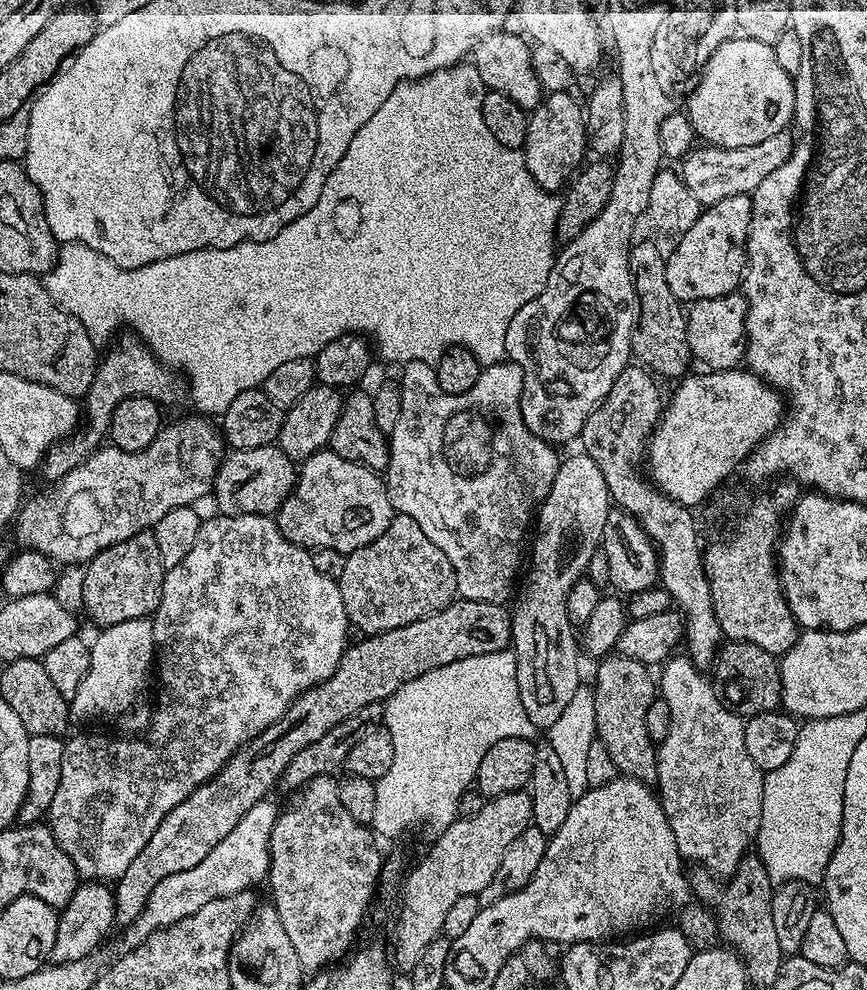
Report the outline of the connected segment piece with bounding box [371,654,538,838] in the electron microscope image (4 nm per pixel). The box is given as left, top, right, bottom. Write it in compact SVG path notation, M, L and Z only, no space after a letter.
M497 654L494 656L475 656L469 660L459 660L450 662L450 666L438 666L438 670L430 670L402 686L394 693L389 700L385 700L383 727L388 729L390 738L394 738L394 762L390 762L390 770L382 774L382 778L376 781L376 797L374 798L375 809L371 827L377 837L400 836L407 828L416 828L419 824L425 824L428 828L433 828L433 833L439 834L455 822L458 810L458 800L464 791L471 789L476 782L478 768L485 757L487 750L494 744L506 738L520 738L532 740L537 735L536 728L531 724L526 716L526 711L522 708L521 699L518 692L518 679L515 678L516 659L512 654Z

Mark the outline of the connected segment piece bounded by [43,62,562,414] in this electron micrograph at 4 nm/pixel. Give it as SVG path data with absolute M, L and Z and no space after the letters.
M461 62L452 68L431 72L421 80L405 80L394 89L390 98L386 98L386 102L382 102L382 106L378 106L378 114L374 114L374 118L370 118L370 122L366 122L366 126L362 126L358 134L354 134L354 142L346 146L346 154L342 154L338 166L334 166L334 170L326 178L326 186L322 186L322 194L318 194L316 205L294 222L290 222L290 226L283 228L274 238L247 240L244 244L235 244L229 248L190 250L174 258L150 262L141 268L118 266L110 262L110 258L98 254L98 250L90 250L90 246L85 244L61 243L56 263L43 277L44 288L55 304L78 318L82 326L86 326L90 338L97 346L107 345L121 331L119 328L123 324L129 324L132 327L129 329L140 337L141 342L156 355L161 364L181 373L184 371L188 375L190 400L192 396L196 403L195 411L200 414L222 414L228 409L230 402L238 398L238 394L251 388L260 388L264 380L270 378L270 374L274 374L278 366L282 366L282 362L315 357L330 342L353 334L363 334L368 338L376 336L374 348L379 359L381 356L397 366L415 360L435 362L451 348L470 350L482 366L501 363L506 356L506 330L510 330L510 318L514 318L514 314L518 314L518 310L522 310L526 302L542 294L550 278L552 263L558 255L556 227L562 200L559 195L547 192L536 181L534 174L530 174L521 149L502 146L502 142L498 142L494 139L494 134L490 134L490 129L482 119L485 91L484 79L472 62Z

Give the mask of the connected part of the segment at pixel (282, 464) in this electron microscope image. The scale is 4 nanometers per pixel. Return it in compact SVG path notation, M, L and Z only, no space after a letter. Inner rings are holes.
M276 444L254 450L237 448L225 455L216 472L214 497L221 516L272 516L296 486L297 465Z

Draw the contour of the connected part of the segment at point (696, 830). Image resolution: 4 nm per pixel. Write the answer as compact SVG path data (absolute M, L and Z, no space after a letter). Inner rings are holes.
M686 656L678 657L669 657L661 667L661 676L658 676L659 695L670 706L670 734L666 734L666 738L659 741L656 750L657 776L655 783L658 785L659 795L662 797L664 811L668 814L670 830L674 830L674 842L678 842L681 857L689 865L704 868L717 878L727 878L736 873L744 857L749 855L750 849L755 845L756 834L760 831L760 819L762 818L762 790L764 789L765 773L761 772L758 766L754 766L754 758L750 758L750 753L746 751L744 720L733 709L732 713L720 700L711 684L703 677L705 675L701 669L694 667L692 661Z

